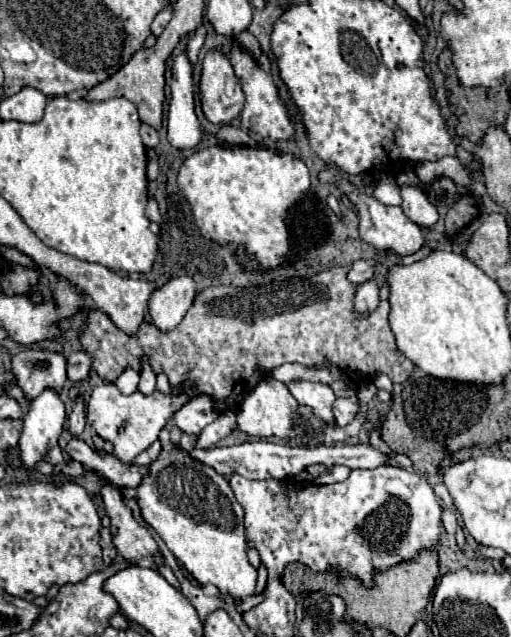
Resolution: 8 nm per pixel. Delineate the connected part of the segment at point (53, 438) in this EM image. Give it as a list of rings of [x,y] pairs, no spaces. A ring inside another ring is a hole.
[[[52,387],[44,389],[32,399],[30,409],[24,417],[24,429],[18,443],[22,463],[32,467],[44,459],[46,451],[58,443],[66,423],[66,409],[60,393]]]

